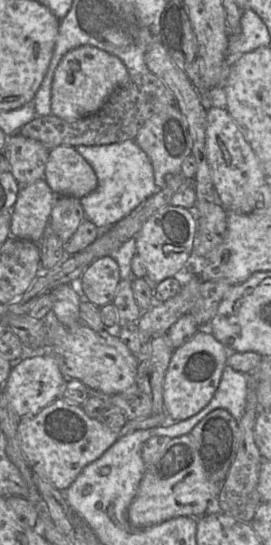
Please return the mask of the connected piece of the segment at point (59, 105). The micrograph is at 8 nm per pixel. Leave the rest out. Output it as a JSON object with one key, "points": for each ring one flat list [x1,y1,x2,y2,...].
{"points":[[82,45,67,52,59,62,51,90,51,114,66,121,75,121,96,113,109,96,130,78,120,58,90,45]]}

